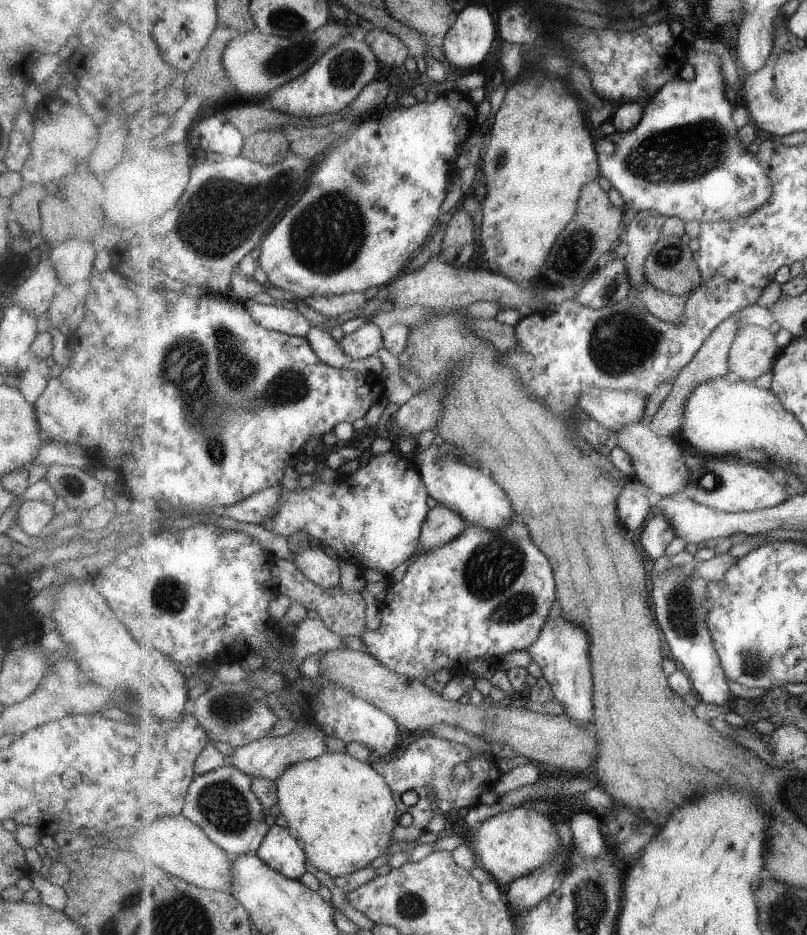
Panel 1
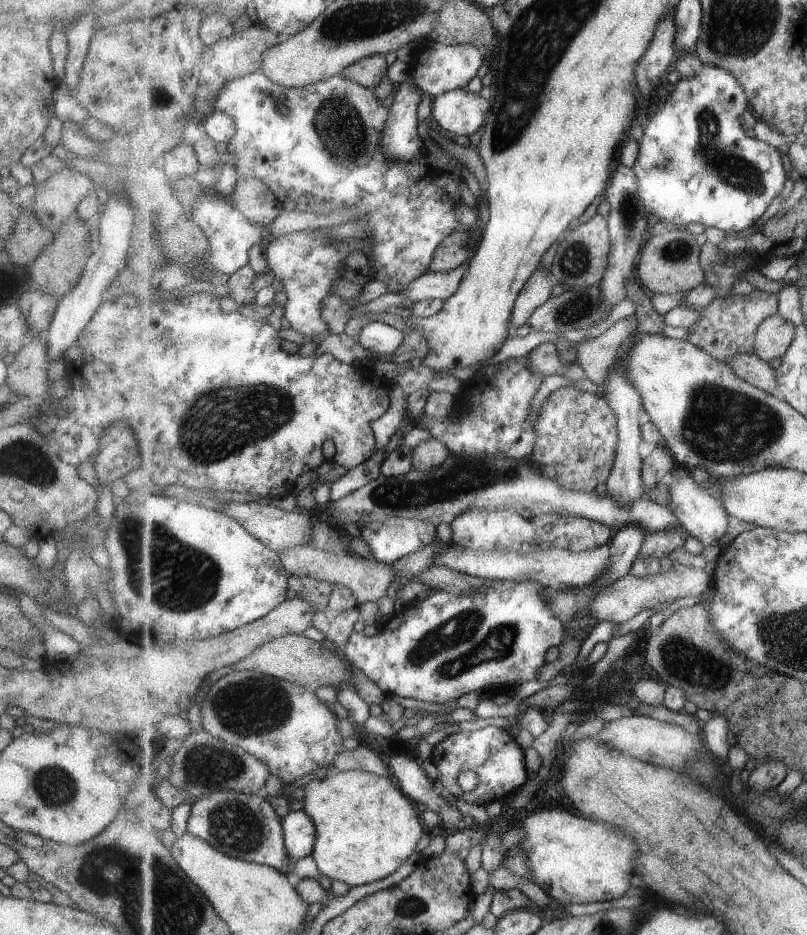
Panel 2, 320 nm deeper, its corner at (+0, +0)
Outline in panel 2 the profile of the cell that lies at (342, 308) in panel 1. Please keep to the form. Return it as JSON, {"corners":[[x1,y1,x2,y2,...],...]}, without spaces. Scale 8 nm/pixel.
{"corners":[[463,263,449,272,431,271,414,280,401,294,415,302,435,299,446,301,459,290,461,281,469,269,470,264]]}

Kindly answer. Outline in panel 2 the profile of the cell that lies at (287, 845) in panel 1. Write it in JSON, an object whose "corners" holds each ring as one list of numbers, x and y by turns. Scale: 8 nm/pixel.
{"corners":[[291,811,282,818,286,847,295,861,313,854,317,840,317,827,313,819,303,811]]}

